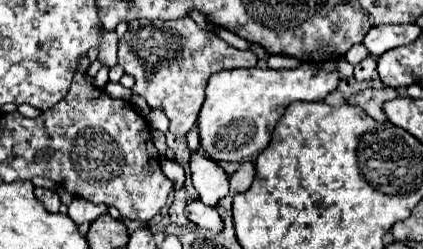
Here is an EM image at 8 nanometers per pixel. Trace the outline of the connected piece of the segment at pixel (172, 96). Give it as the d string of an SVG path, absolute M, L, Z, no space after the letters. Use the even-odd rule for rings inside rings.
M181 17L175 21L133 21L129 33L137 35L137 49L119 49L119 65L135 77L133 93L141 95L151 109L163 107L169 117L169 131L177 137L195 127L209 77L223 69L255 67L257 57L251 51L241 51L227 45L213 31L201 29L193 19ZM167 33L179 39L169 39Z

